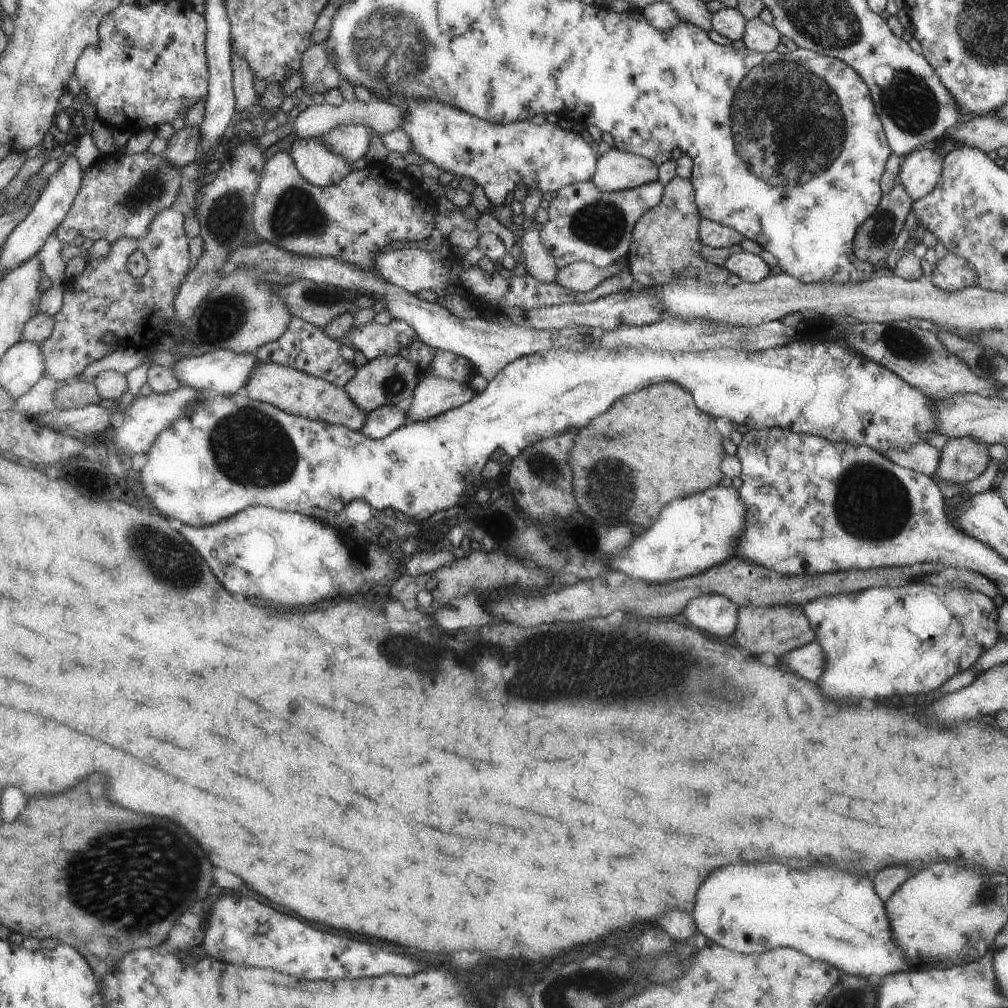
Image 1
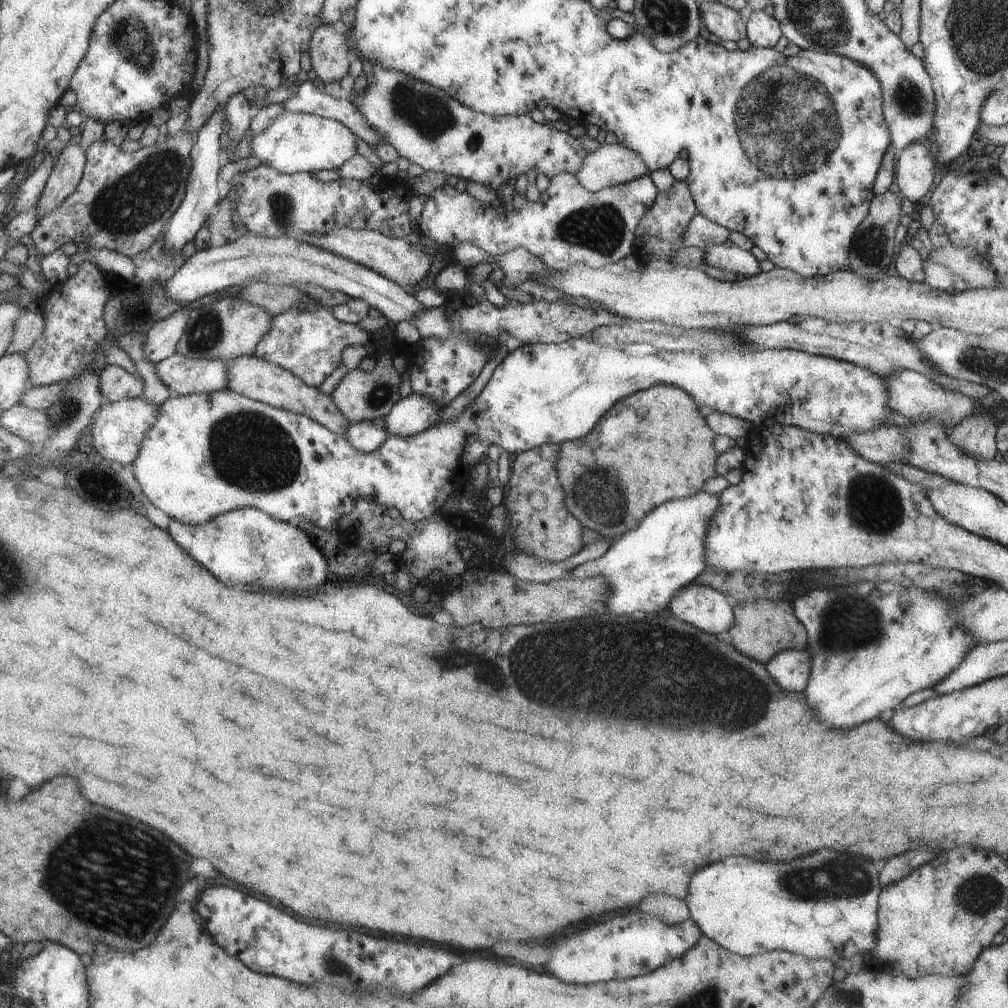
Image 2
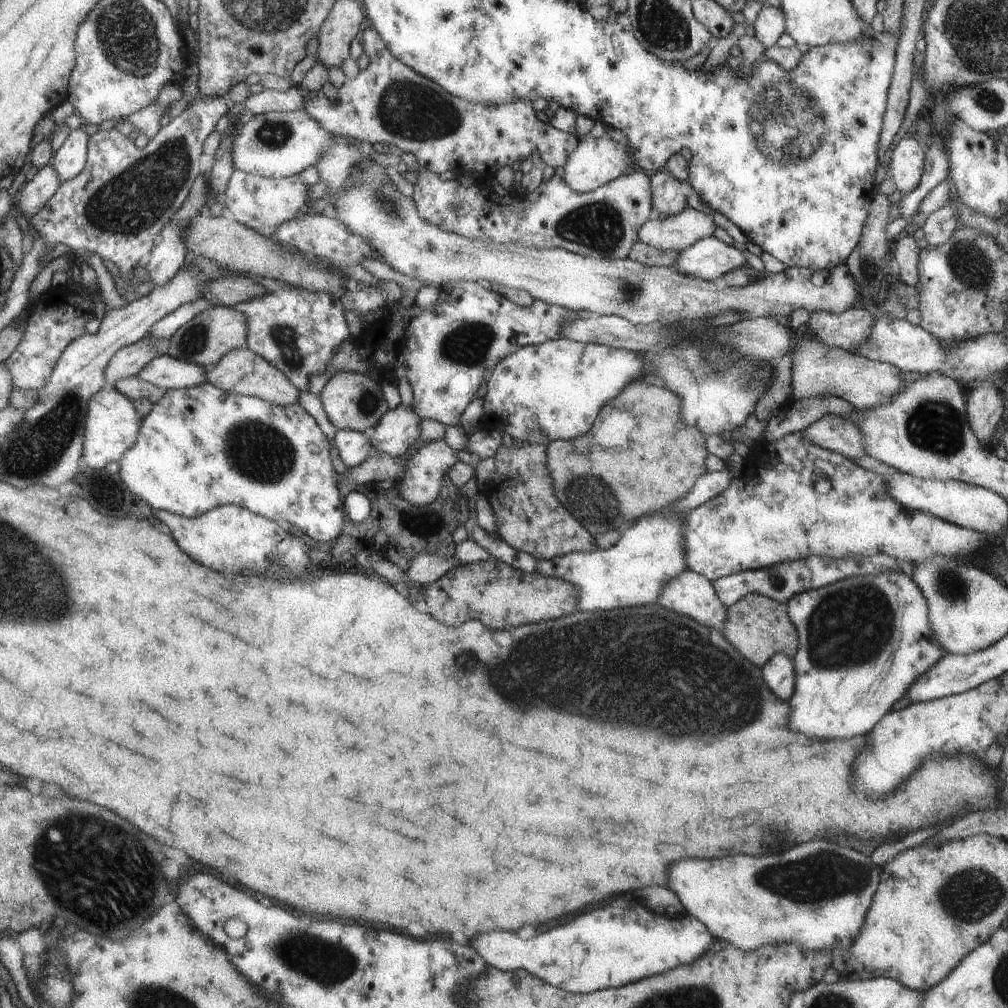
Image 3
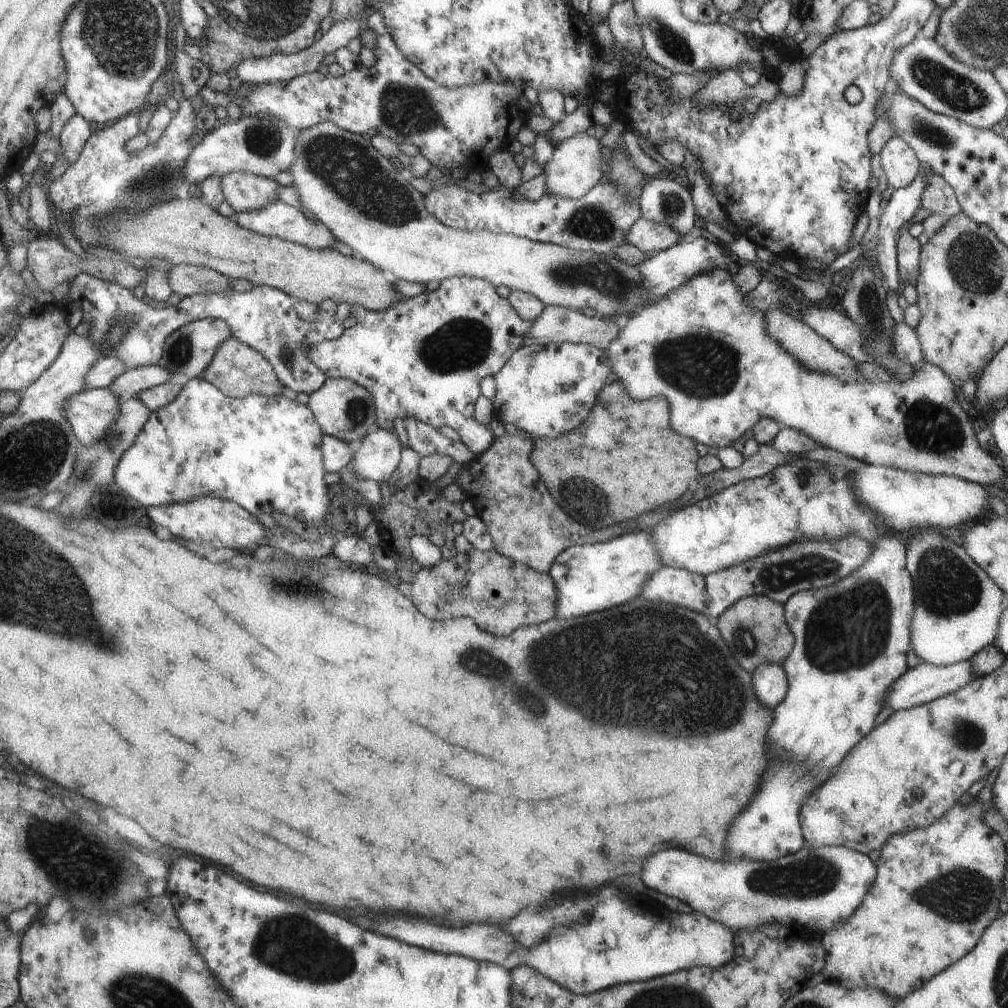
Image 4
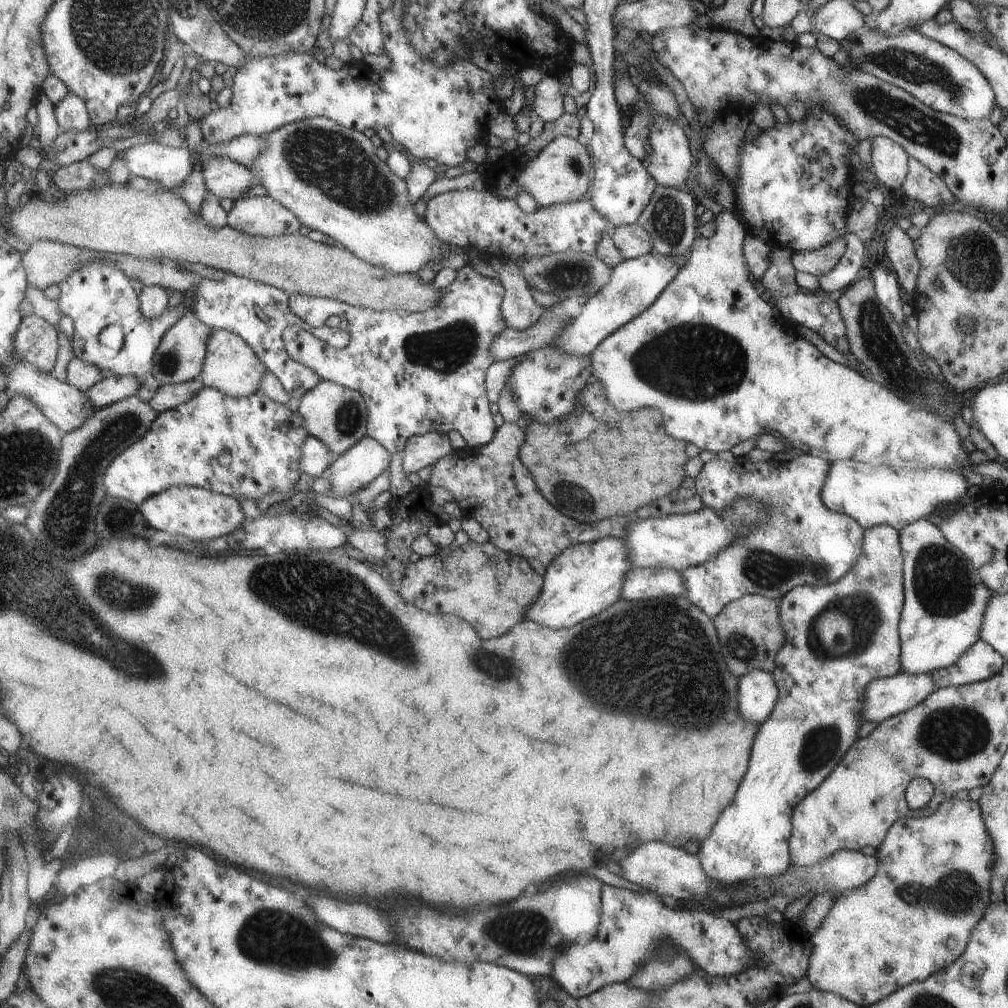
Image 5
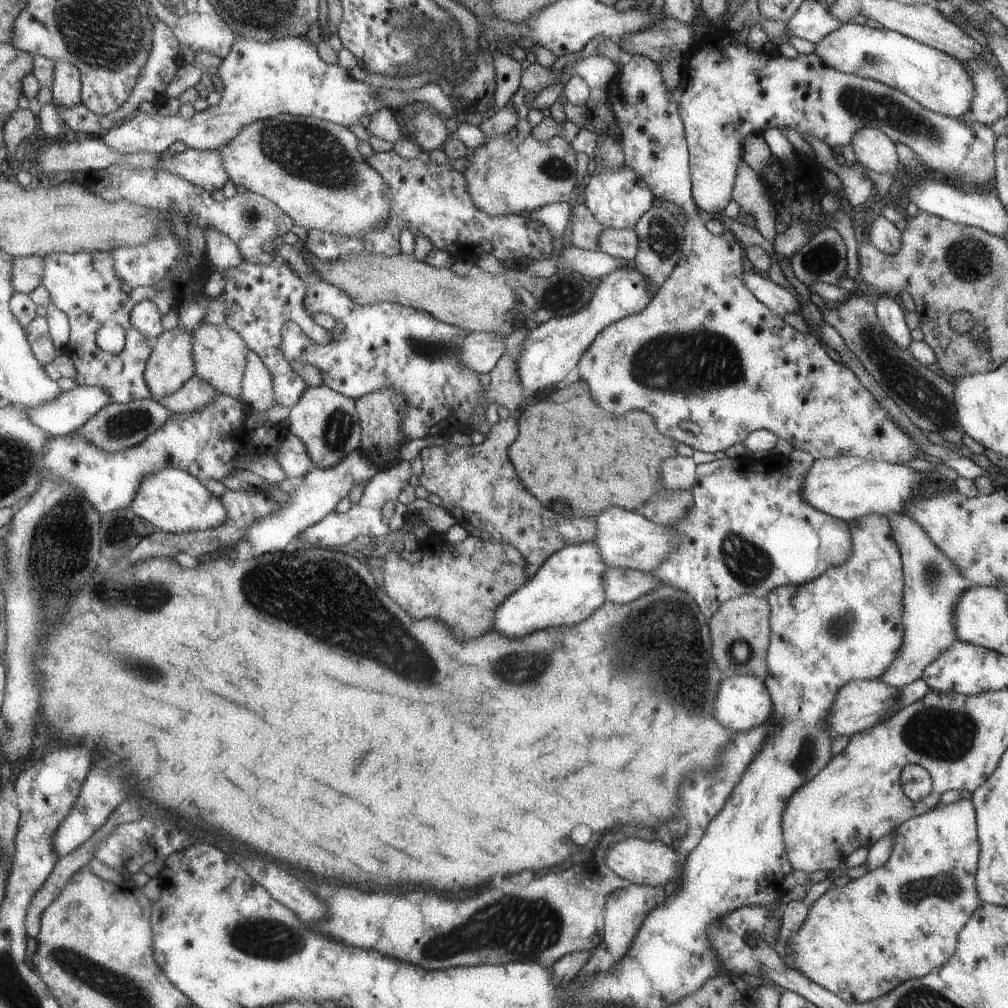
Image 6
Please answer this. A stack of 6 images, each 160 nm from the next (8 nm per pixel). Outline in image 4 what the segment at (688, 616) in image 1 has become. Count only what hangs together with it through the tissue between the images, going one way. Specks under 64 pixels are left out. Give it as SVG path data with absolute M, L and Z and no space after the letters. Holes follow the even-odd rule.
M660 567L644 584L641 598L667 602L678 607L705 614L709 596L704 576L673 567Z

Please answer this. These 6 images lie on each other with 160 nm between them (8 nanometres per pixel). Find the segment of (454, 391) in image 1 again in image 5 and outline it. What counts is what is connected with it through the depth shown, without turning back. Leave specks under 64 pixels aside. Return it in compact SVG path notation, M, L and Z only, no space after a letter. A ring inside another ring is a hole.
M365 434L326 468L323 477L330 482L333 498L348 498L388 468L389 461L390 452Z

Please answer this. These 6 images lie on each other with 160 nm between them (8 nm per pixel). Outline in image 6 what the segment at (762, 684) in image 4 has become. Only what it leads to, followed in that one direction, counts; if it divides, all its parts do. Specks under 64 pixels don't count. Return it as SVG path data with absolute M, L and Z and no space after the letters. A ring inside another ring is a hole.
M753 675L723 677L716 694L715 718L725 728L735 732L744 732L764 724L772 712L772 700L762 678Z

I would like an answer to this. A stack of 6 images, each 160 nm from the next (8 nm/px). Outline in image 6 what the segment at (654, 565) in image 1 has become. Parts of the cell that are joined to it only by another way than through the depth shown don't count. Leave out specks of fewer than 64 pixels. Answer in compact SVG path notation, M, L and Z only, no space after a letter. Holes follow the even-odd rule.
M591 541L560 548L494 611L494 622L489 631L512 639L547 627L570 627L580 623L604 604L602 575L608 568L597 545Z

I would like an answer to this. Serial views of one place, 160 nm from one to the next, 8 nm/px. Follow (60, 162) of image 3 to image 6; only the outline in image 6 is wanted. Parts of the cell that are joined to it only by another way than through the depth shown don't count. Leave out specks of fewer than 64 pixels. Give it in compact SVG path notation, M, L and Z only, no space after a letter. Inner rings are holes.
M55 61L53 101L59 107L75 108L82 102L82 74L74 64Z

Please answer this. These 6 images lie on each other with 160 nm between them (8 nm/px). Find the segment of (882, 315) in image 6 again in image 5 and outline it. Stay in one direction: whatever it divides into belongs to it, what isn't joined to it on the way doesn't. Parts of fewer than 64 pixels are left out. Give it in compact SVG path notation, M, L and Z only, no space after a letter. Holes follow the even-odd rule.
M877 260L875 266L871 268L871 276L877 300L888 310L888 313L900 326L905 322L906 316L901 311L904 299L896 274L888 270L883 261Z

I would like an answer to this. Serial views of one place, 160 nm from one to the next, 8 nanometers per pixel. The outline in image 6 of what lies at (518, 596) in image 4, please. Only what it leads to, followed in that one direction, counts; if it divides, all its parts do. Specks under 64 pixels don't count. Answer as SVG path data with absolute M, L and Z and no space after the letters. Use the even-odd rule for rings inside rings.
M431 534L418 542L414 552L403 549L386 554L380 564L385 592L405 612L413 614L413 619L433 617L443 621L461 641L487 634L494 622L494 611L513 591L528 582L526 562L516 548L469 534L458 543Z

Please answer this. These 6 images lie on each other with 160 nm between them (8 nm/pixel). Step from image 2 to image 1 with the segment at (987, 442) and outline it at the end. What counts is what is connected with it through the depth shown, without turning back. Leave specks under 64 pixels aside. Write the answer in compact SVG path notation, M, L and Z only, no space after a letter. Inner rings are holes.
M950 437L942 447L935 474L939 480L963 486L981 475L990 461L988 445L973 438Z

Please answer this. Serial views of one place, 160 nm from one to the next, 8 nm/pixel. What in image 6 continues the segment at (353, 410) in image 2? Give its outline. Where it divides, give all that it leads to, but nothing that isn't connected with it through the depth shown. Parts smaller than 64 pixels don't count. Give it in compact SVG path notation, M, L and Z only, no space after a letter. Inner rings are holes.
M324 382L305 388L284 421L284 433L296 436L306 448L311 462L319 468L332 467L359 448L361 432L354 399L343 396Z

